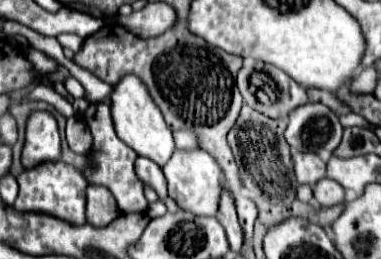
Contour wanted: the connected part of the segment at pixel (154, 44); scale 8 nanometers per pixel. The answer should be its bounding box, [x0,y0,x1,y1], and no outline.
[74,22,258,241]

